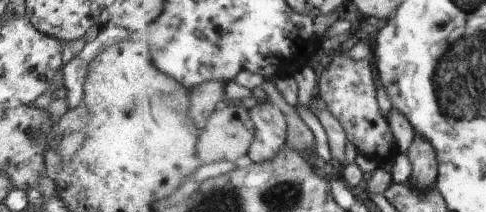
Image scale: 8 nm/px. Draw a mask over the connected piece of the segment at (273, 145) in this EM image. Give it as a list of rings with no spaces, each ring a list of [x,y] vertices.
[[[266,99],[249,111],[256,133],[248,156],[253,163],[273,162],[287,142],[287,118],[279,106]]]

